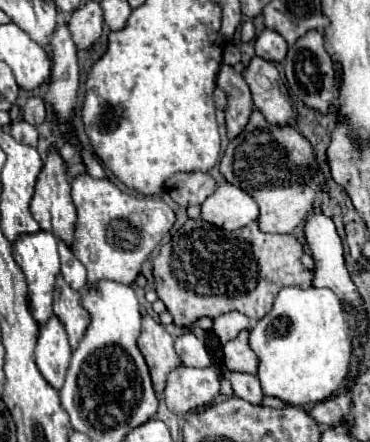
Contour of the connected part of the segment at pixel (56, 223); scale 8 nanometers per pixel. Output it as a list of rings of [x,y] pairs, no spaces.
[[[50,147],[48,155],[46,155],[46,161],[44,161],[44,167],[38,175],[34,197],[30,201],[30,211],[32,211],[34,219],[40,223],[40,227],[44,231],[50,231],[54,237],[66,241],[68,245],[72,243],[76,209],[74,209],[72,197],[70,197],[70,181],[68,181],[68,173],[66,173],[66,163],[54,147]]]

